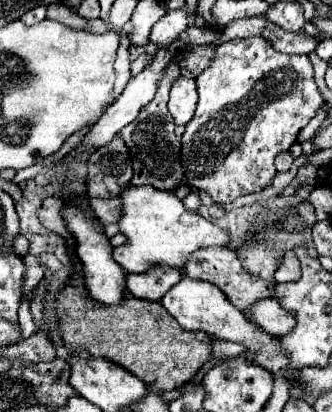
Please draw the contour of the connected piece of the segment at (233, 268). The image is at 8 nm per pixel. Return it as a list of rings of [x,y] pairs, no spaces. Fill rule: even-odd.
[[[211,246],[211,248],[201,248],[201,250],[193,252],[189,262],[185,264],[185,276],[197,278],[197,280],[205,280],[205,282],[211,282],[211,284],[219,286],[225,292],[225,296],[231,300],[231,304],[237,306],[241,312],[249,312],[249,308],[255,302],[259,302],[259,298],[263,300],[263,298],[275,296],[275,286],[265,282],[263,278],[247,274],[247,270],[239,262],[235,250],[231,250],[231,248]]]

